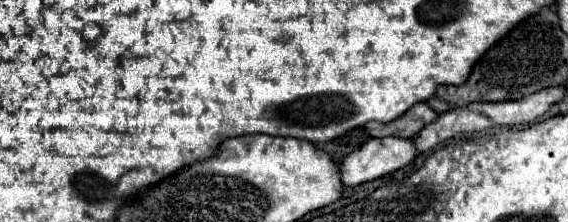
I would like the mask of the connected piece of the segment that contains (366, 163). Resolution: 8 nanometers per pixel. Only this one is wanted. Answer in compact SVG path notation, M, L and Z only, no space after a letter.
M372 138L342 160L342 182L344 186L358 186L382 178L412 164L416 156L418 150L410 138Z

